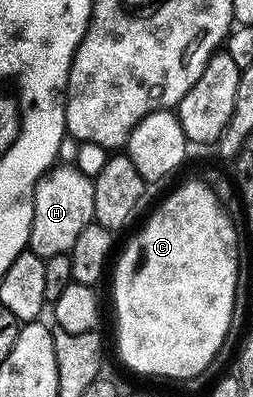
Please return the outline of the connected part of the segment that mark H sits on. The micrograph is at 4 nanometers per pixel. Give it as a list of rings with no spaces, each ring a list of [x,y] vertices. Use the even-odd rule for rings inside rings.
[[[56,165],[35,183],[33,193],[33,225],[29,233],[29,250],[44,261],[54,255],[66,255],[73,249],[73,241],[91,224],[95,180],[81,173],[73,165]]]

